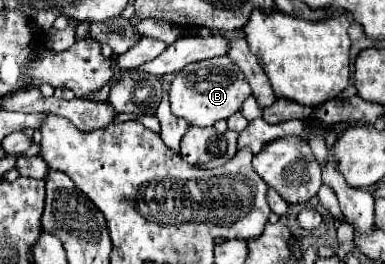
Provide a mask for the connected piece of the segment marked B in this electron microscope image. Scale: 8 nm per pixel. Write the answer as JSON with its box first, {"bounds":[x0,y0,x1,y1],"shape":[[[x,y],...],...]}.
{"bounds":[169,56,251,126],"shape":[[[215,56],[185,66],[175,76],[169,90],[171,112],[179,118],[185,118],[193,126],[213,126],[217,120],[227,120],[249,96],[251,86],[245,80],[245,74],[241,68],[237,68],[237,64],[233,64],[233,60],[229,60],[229,56]]]}

